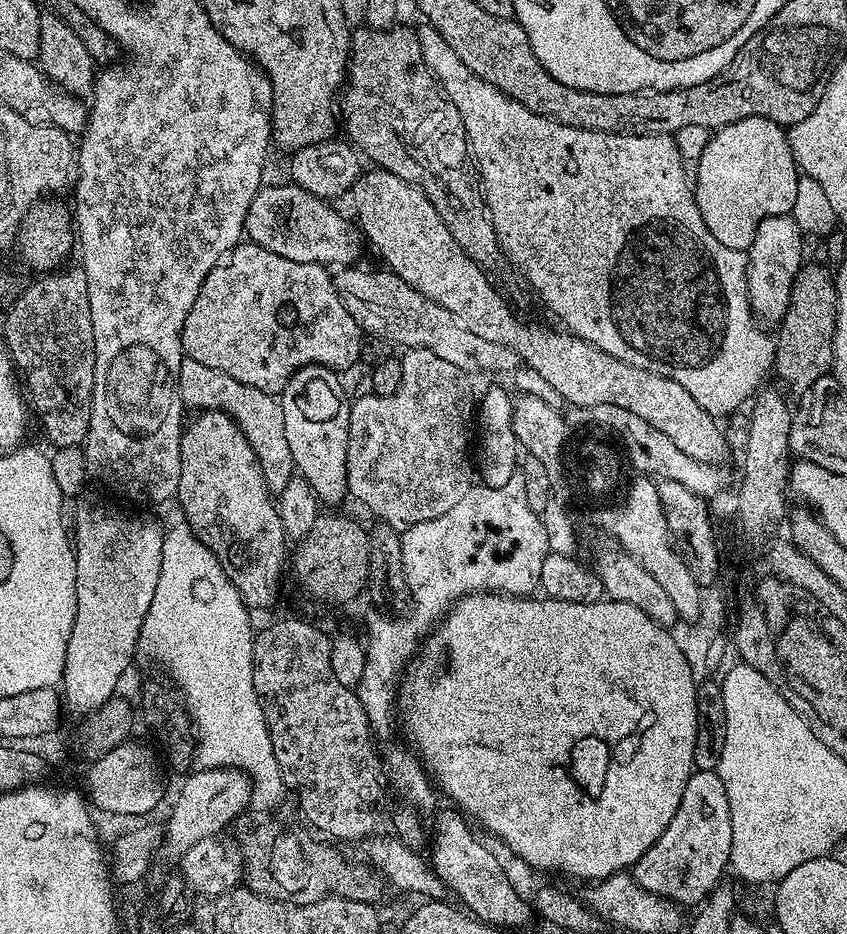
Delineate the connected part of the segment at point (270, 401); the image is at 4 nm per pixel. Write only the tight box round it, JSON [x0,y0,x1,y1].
[176,358,294,494]

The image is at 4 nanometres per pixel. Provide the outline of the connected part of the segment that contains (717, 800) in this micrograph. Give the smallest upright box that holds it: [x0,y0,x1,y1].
[633,771,732,904]

